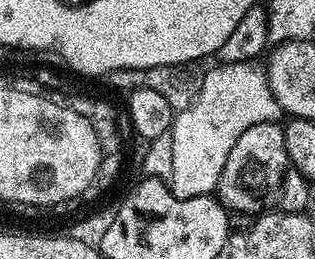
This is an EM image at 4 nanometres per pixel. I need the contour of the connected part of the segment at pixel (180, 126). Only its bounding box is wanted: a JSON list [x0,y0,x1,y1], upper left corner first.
[168,59,282,199]

